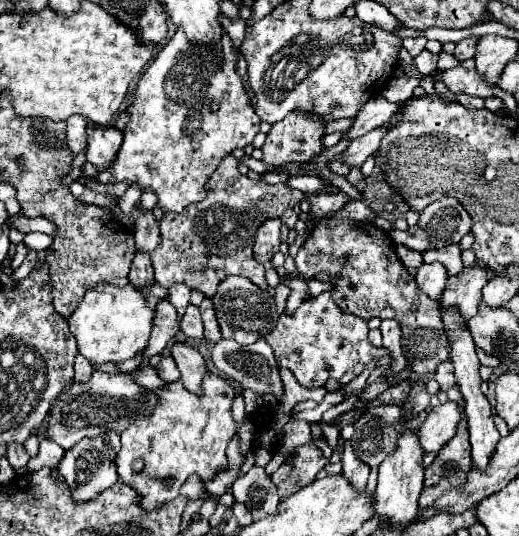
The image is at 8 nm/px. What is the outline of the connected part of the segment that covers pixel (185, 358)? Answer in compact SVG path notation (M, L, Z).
M175 343L171 353L181 371L181 381L185 389L195 395L203 395L201 381L207 375L207 367L205 367L205 359L201 357L201 353L185 343Z

